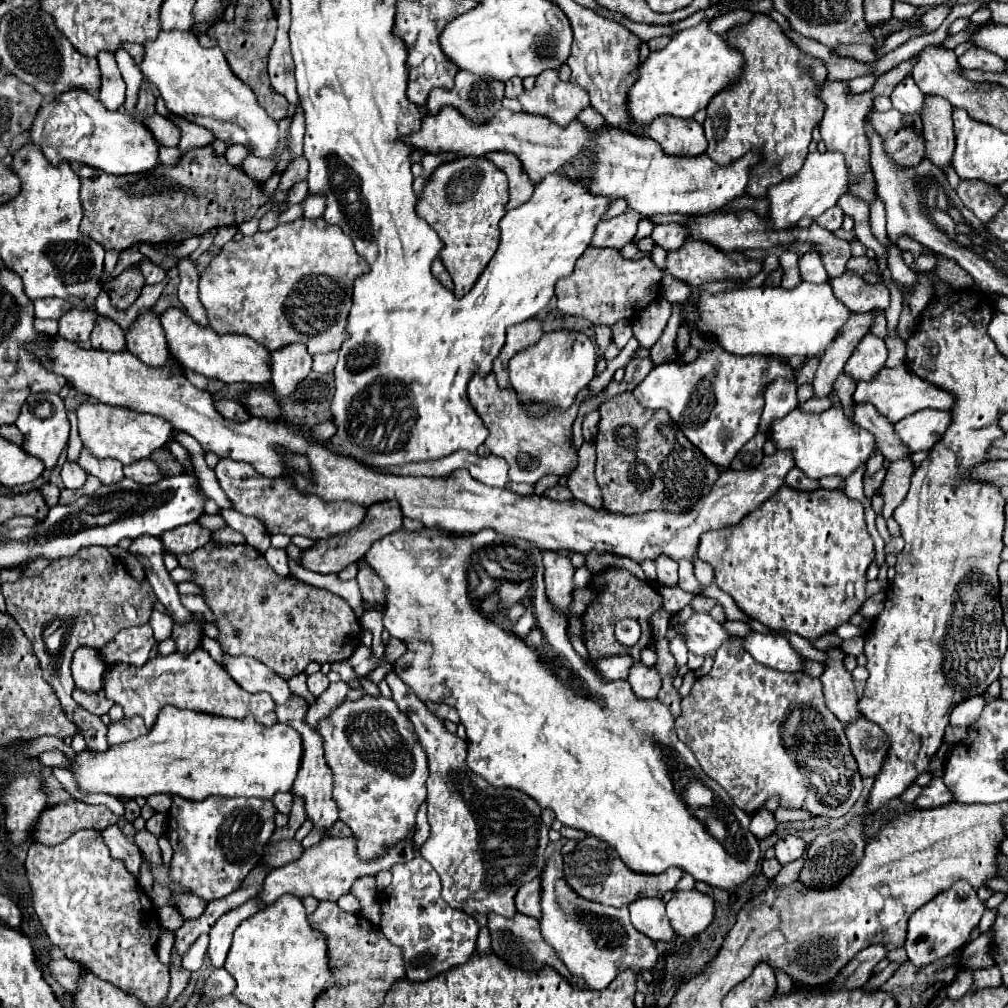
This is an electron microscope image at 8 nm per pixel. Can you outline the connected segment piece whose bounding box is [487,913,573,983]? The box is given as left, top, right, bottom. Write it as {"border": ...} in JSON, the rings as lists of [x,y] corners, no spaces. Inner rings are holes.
{"border":[[[515,913],[513,919],[501,917],[501,915],[489,915],[489,933],[491,933],[491,951],[501,957],[501,961],[505,961],[509,967],[525,971],[525,973],[539,973],[545,967],[557,969],[557,973],[561,973],[569,983],[573,983],[571,973],[565,969],[563,961],[557,957],[555,949],[541,937],[541,929],[539,929],[539,921],[535,917],[523,915],[523,913]]]}

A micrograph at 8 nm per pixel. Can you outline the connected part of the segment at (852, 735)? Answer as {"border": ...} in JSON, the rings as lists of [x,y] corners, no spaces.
{"border":[[[861,717],[859,721],[845,727],[851,751],[859,763],[861,777],[877,777],[889,751],[889,737],[873,721]]]}

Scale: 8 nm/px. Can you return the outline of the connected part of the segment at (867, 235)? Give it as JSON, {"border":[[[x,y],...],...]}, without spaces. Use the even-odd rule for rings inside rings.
{"border":[[[847,193],[839,199],[837,205],[841,207],[845,215],[849,215],[854,219],[854,230],[858,240],[867,249],[872,249],[876,253],[876,259],[884,256],[885,250],[880,242],[871,233],[869,206],[858,197]]]}

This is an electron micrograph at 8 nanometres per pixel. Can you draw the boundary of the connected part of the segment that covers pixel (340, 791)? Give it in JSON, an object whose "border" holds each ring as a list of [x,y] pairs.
{"border":[[[363,695],[357,701],[345,699],[335,711],[317,723],[317,733],[323,737],[325,761],[333,771],[333,799],[339,807],[339,819],[353,829],[353,835],[359,841],[359,859],[379,859],[415,831],[415,815],[427,799],[425,781],[429,777],[429,763],[425,749],[419,745],[413,723],[399,711],[393,699]]]}

